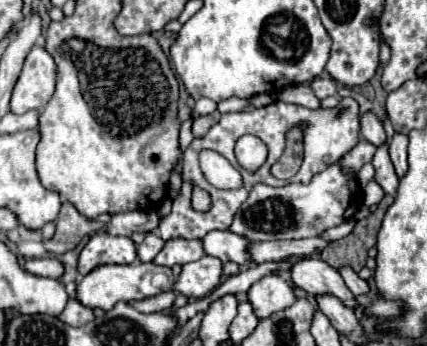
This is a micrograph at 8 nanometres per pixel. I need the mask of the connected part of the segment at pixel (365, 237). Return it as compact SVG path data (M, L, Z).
M386 195L378 203L378 207L372 211L370 217L360 219L356 223L356 229L348 237L332 241L332 245L328 245L328 249L324 249L324 253L320 253L320 257L334 269L350 267L356 273L360 273L360 269L366 265L368 249L372 249L376 245L376 237L382 227L382 219L384 219L388 207L392 205L392 201L394 201L394 197Z

